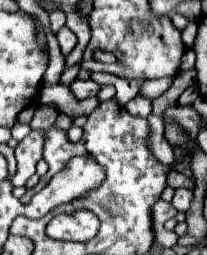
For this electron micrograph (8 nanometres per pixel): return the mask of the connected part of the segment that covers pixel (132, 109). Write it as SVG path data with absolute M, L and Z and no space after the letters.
M136 96L125 105L125 109L127 109L131 115L148 117L152 111L152 100L143 96Z

